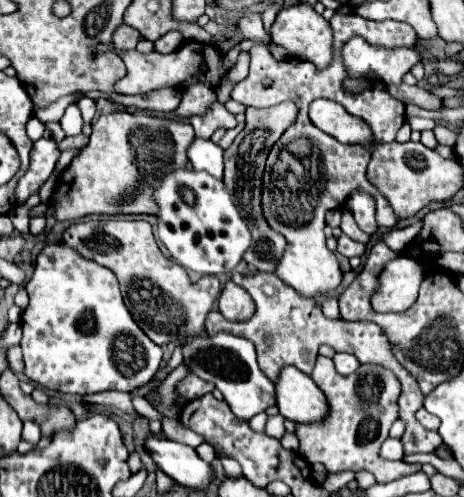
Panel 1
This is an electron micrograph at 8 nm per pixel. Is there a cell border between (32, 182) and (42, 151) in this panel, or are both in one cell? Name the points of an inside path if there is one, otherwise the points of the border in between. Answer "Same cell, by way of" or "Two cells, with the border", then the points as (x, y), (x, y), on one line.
Same cell, by way of (37, 179)

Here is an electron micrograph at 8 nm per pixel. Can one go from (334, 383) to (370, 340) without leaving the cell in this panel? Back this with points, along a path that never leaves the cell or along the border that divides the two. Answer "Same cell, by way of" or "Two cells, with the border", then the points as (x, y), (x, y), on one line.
Two cells, with the border (360, 364), (382, 366), (386, 368), (386, 371), (391, 371), (399, 379), (401, 393), (398, 399), (398, 419)

